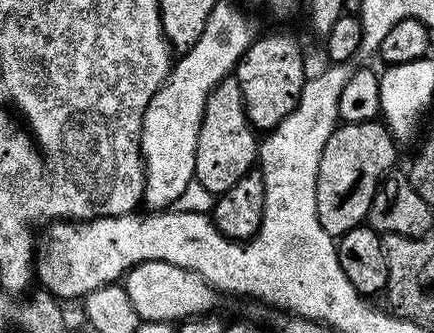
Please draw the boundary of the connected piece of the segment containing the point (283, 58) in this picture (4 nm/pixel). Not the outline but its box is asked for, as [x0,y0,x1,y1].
[232,34,308,132]

